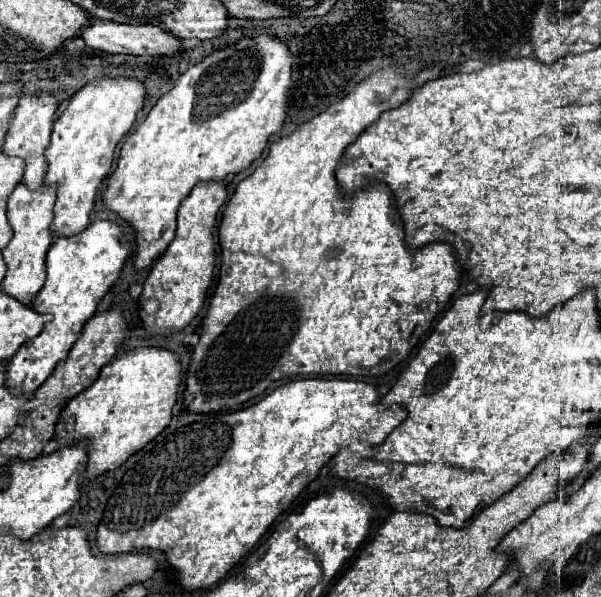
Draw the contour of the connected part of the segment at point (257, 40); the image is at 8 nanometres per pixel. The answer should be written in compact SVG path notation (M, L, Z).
M269 33L243 37L223 49L209 53L201 63L189 67L169 93L157 99L147 119L135 129L121 147L115 173L103 193L107 207L135 227L137 255L135 267L149 267L175 237L175 215L179 203L191 193L195 183L225 179L229 173L247 169L265 149L267 139L281 131L287 119L293 61L285 41Z

